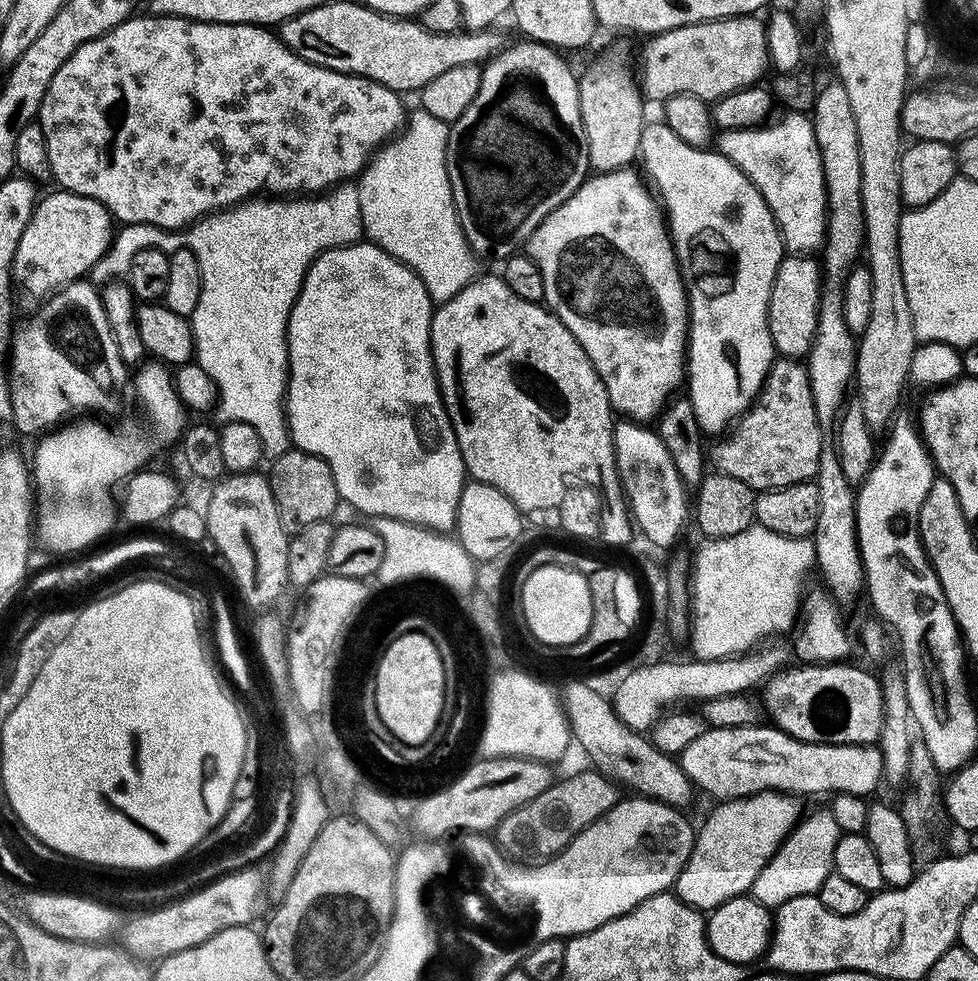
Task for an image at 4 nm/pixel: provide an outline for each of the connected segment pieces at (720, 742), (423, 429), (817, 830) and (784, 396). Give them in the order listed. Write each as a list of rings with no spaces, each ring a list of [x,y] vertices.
[[[753,726],[751,728],[713,728],[709,727],[698,738],[694,738],[694,742],[690,742],[690,746],[686,746],[686,750],[682,750],[679,754],[680,769],[691,778],[693,785],[696,785],[704,792],[709,792],[712,796],[717,796],[717,801],[737,800],[743,796],[753,796],[759,792],[787,792],[797,798],[804,796],[816,796],[819,792],[828,792],[827,794],[835,794],[837,792],[846,792],[855,796],[871,797],[871,792],[875,790],[876,783],[881,783],[883,777],[883,758],[880,755],[879,747],[869,746],[867,744],[807,744],[798,738],[794,738],[790,734],[786,734],[781,728],[775,726]]]
[[[357,242],[355,244],[347,244],[344,248],[331,248],[328,252],[315,260],[310,266],[310,270],[304,276],[304,284],[300,287],[298,298],[294,302],[294,306],[290,310],[290,318],[288,319],[288,391],[284,398],[284,415],[288,422],[288,435],[291,443],[295,445],[301,452],[309,452],[318,458],[322,458],[330,466],[330,470],[334,474],[334,482],[338,486],[338,494],[341,501],[352,508],[357,508],[360,512],[365,512],[368,518],[374,516],[385,516],[386,518],[394,518],[401,520],[407,524],[418,524],[422,528],[431,528],[434,532],[451,533],[456,527],[456,511],[458,510],[458,502],[460,495],[466,483],[466,473],[464,463],[462,462],[462,454],[458,450],[458,438],[452,429],[452,423],[448,417],[448,412],[444,408],[444,397],[440,395],[440,383],[436,377],[436,367],[432,361],[432,339],[430,338],[430,326],[432,325],[432,313],[434,305],[430,294],[426,290],[426,286],[417,278],[416,274],[402,262],[398,262],[390,254],[386,254],[376,244],[371,242]]]
[[[831,811],[812,812],[809,816],[807,813],[785,838],[784,845],[774,854],[774,858],[770,858],[762,874],[754,878],[751,895],[770,910],[780,908],[782,902],[790,902],[790,898],[817,895],[822,882],[826,882],[826,878],[834,871],[834,850],[841,835]]]
[[[776,358],[755,402],[735,421],[721,444],[711,445],[710,464],[730,478],[746,482],[755,493],[815,481],[820,455],[826,447],[823,435],[807,367],[796,358]]]

